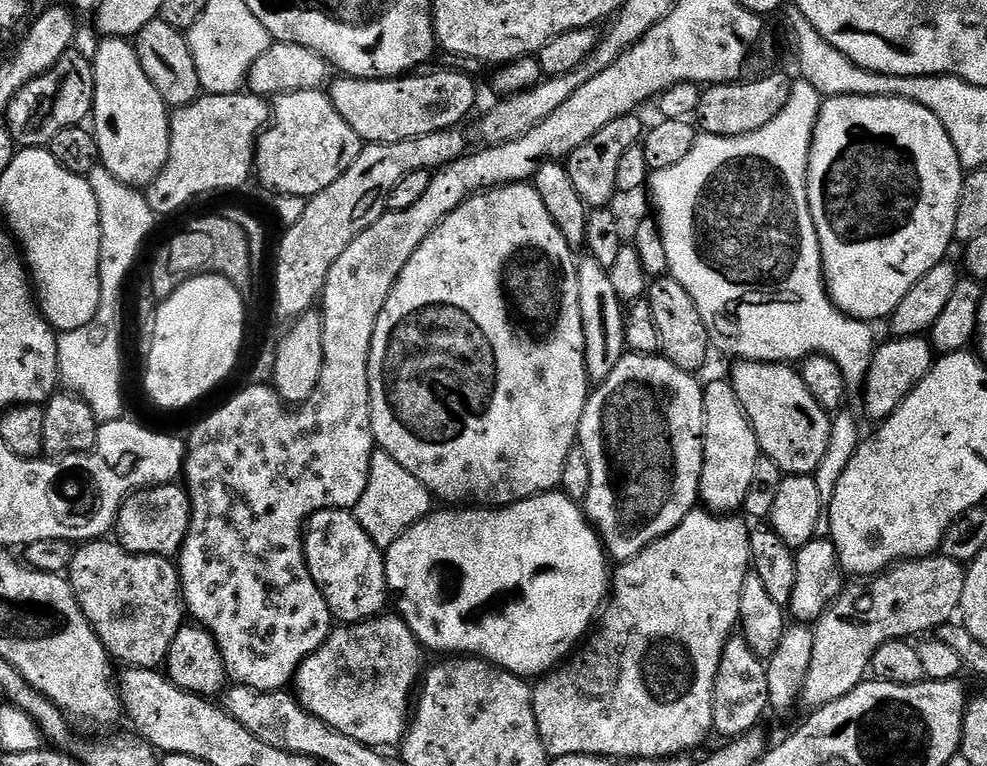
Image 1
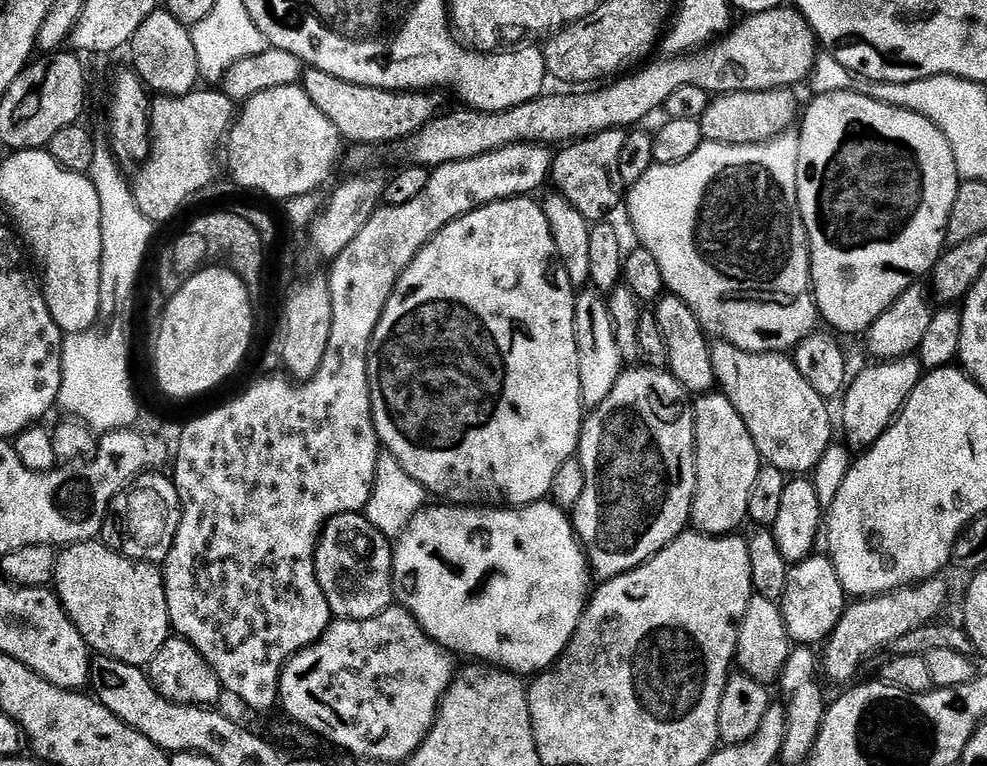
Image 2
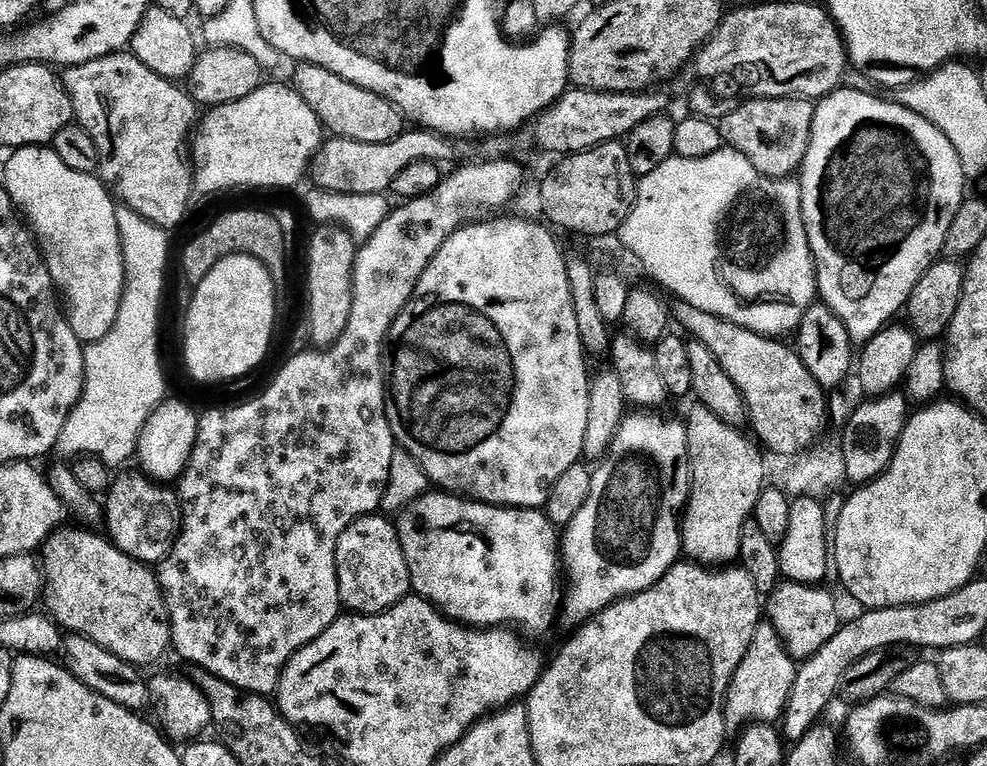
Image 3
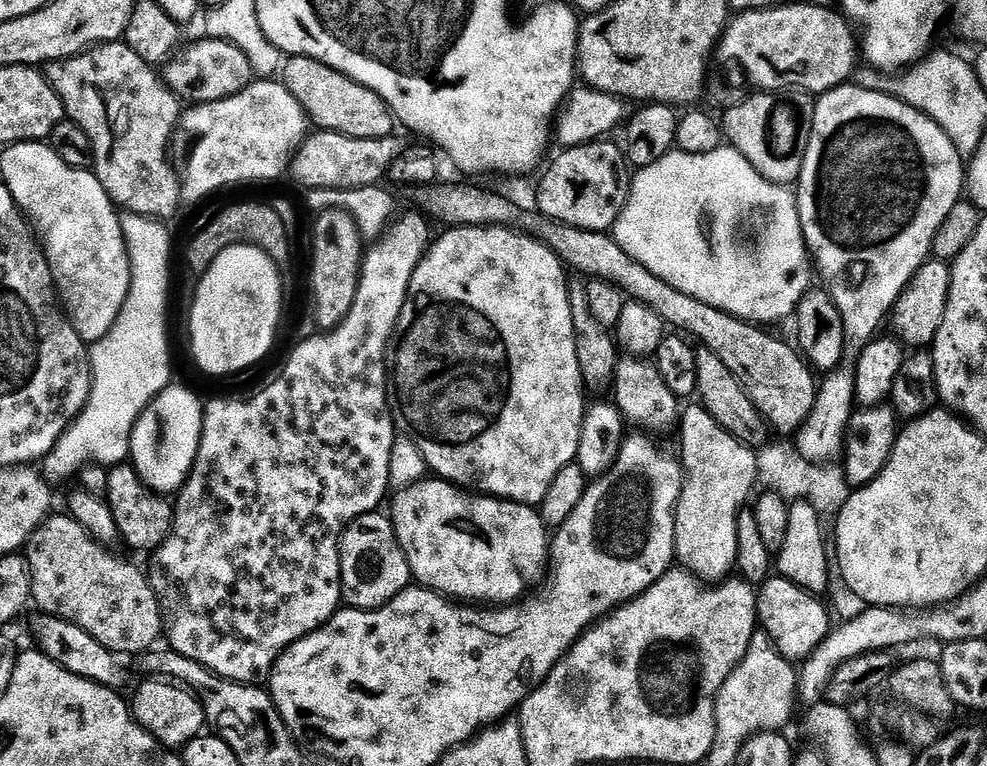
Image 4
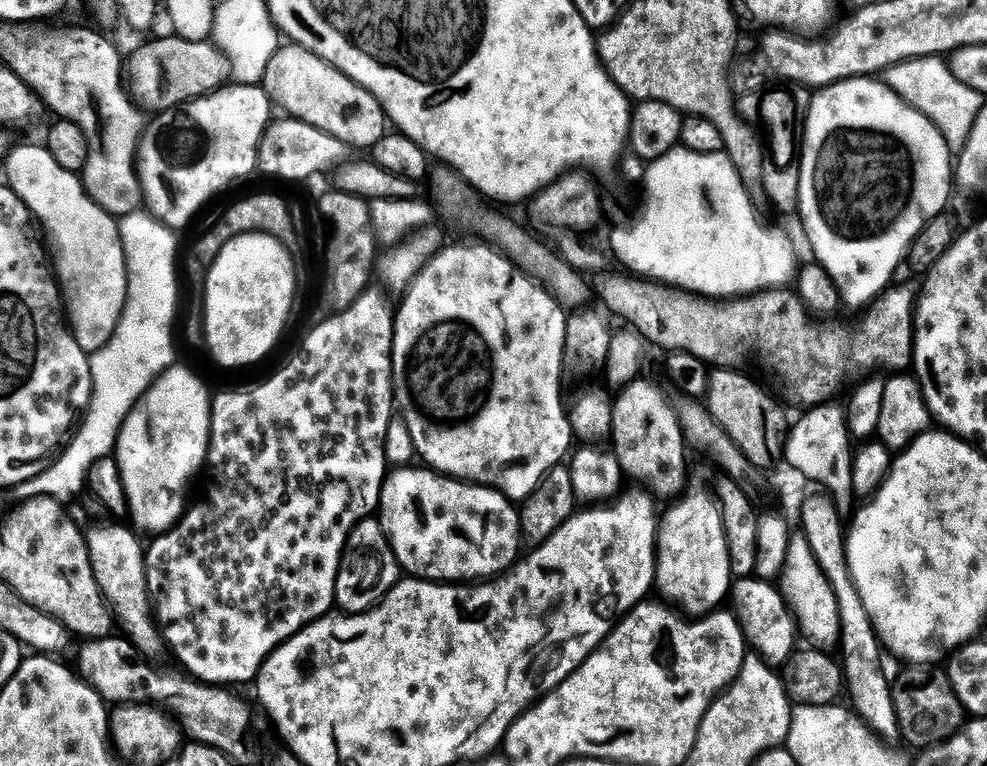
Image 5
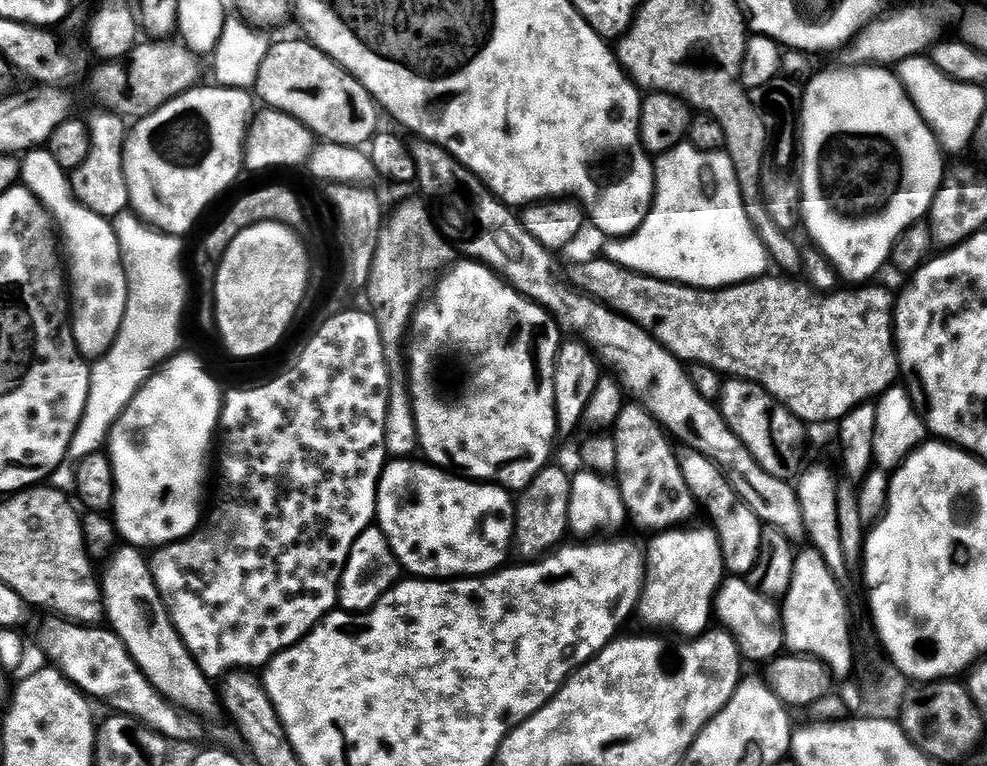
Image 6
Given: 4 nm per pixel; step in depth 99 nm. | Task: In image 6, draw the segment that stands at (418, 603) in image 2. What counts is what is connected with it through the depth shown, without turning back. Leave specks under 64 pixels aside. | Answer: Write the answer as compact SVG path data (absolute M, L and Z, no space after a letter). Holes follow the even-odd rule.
M412 458L393 459L384 465L376 491L375 523L384 531L401 569L416 578L479 578L505 567L508 551L514 548L513 497L491 482L477 482L449 474L443 468L421 465Z

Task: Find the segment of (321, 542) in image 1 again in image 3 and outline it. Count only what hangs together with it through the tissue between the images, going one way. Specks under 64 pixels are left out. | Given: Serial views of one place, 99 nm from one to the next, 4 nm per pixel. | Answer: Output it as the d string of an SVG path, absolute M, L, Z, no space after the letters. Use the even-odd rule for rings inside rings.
M380 514L361 516L345 529L336 542L336 578L340 586L340 602L349 613L372 616L375 612L384 612L392 608L409 595L408 567L406 554L402 550L400 533L393 521L391 524L383 518L388 519Z

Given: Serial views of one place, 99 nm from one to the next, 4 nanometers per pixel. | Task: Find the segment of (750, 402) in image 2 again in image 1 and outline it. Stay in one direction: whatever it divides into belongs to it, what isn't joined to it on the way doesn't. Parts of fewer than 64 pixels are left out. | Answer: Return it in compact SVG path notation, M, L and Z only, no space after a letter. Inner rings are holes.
M737 359L732 368L730 383L734 394L738 394L738 402L756 431L756 441L761 453L768 456L781 468L781 473L790 476L807 476L815 473L816 467L826 458L826 450L832 444L833 417L816 401L814 394L806 390L806 382L799 371L788 362L769 362L766 360Z

